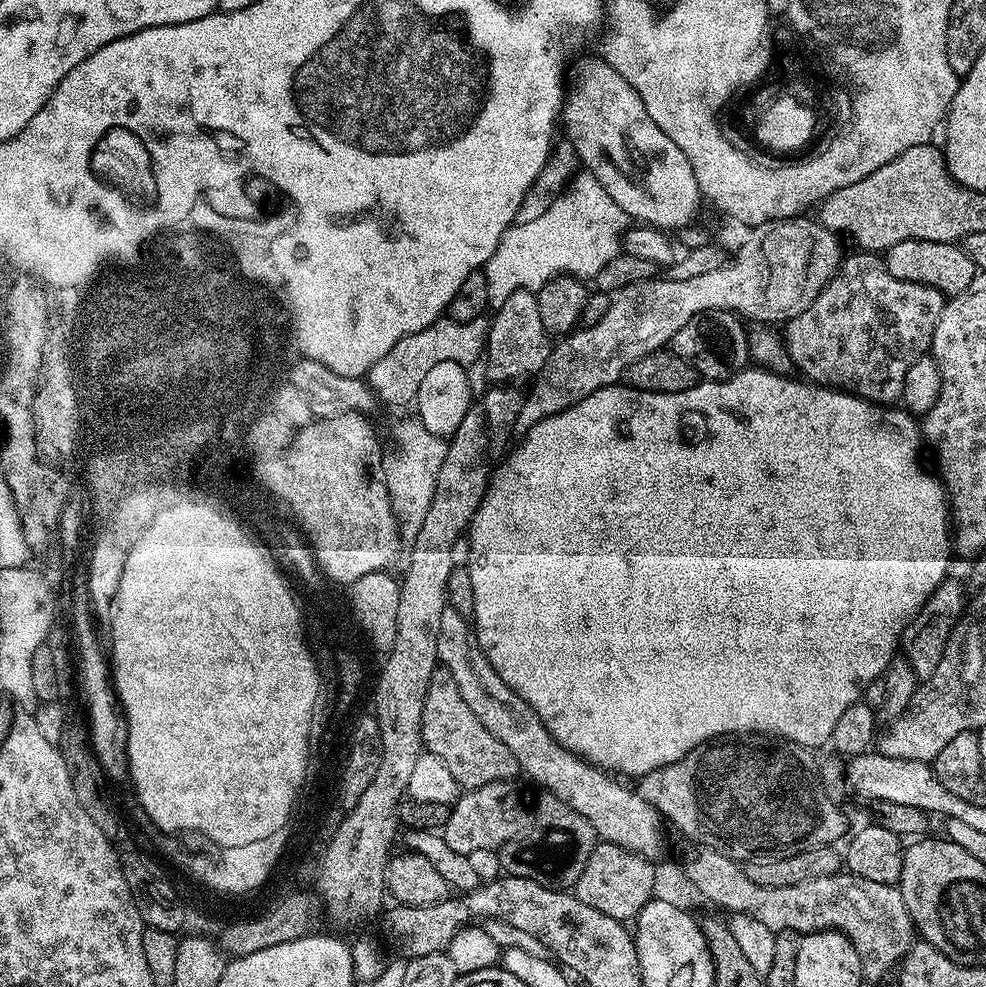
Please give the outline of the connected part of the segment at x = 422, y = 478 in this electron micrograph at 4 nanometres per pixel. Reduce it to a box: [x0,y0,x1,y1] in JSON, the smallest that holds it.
[386,419,448,542]

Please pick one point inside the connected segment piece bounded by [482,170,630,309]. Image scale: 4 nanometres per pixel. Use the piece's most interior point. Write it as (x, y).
(582, 231)

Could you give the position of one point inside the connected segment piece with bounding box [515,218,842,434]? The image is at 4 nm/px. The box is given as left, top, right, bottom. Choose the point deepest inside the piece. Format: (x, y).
(780, 268)

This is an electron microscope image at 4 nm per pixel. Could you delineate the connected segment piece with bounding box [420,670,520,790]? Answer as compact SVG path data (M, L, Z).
M437 670L426 690L420 738L427 751L446 762L461 789L486 786L499 780L511 781L512 775L520 772L514 754L510 754L510 750L506 750L506 746L502 746L502 742L498 742L498 738L494 738L494 734L490 734L482 722L478 722L478 717L470 711L470 706L466 706L462 694L458 694L454 678L450 678L446 671Z

